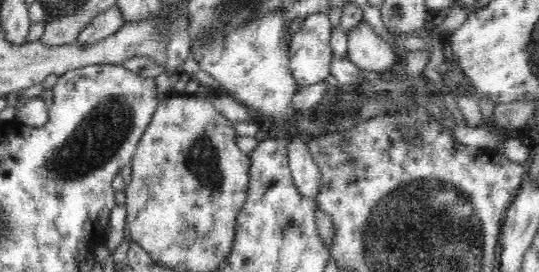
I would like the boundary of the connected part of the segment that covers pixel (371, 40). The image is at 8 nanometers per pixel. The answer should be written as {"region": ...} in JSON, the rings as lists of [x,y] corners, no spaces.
{"region":[[[365,20],[347,32],[348,54],[357,67],[373,73],[397,67],[400,59],[386,41],[374,33]]]}

